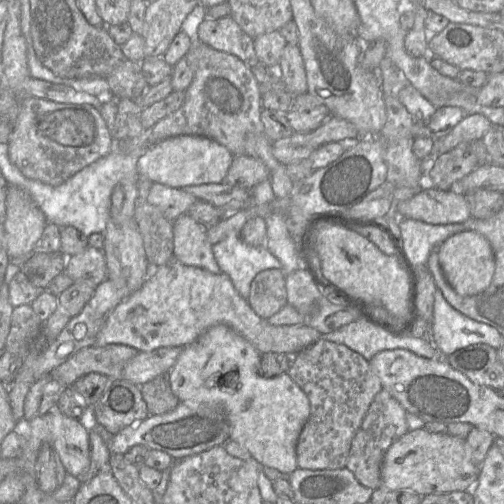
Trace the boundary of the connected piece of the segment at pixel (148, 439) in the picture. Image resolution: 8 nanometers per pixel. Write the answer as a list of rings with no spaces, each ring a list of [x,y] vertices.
[[[179,402],[177,407],[165,414],[149,415],[140,423],[131,425],[115,434],[108,443],[112,454],[124,455],[135,445],[143,445],[149,450],[160,450],[169,454],[175,461],[210,450],[215,446],[223,446],[230,440],[230,422],[225,408],[218,404],[185,404]]]

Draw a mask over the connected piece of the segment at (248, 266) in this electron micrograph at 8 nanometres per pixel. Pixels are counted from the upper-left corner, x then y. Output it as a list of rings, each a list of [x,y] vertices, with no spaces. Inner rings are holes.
[[[231,233],[212,246],[221,271],[229,276],[236,291],[248,301],[251,282],[261,271],[280,269],[280,261],[264,246],[244,243],[240,233]]]

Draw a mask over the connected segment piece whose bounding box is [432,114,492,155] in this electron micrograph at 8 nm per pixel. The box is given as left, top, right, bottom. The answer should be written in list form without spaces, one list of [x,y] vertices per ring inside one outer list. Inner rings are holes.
[[[481,114],[466,115],[446,136],[434,140],[432,154],[441,155],[460,145],[481,140],[492,127],[492,123]]]

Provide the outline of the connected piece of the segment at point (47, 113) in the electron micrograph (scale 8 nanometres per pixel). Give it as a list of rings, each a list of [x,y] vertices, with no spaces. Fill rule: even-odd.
[[[26,96],[19,101],[15,127],[8,140],[10,161],[27,178],[59,186],[113,148],[113,139],[99,109],[88,104],[60,103]]]

